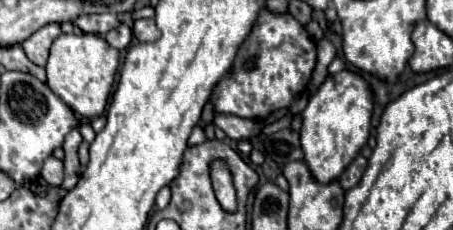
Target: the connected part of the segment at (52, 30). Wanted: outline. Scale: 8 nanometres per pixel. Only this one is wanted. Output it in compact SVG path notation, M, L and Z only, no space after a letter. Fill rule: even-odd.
M47 24L47 26L39 28L35 34L31 34L27 40L21 42L27 58L37 66L45 66L47 56L49 56L49 48L59 34L61 34L59 24Z

